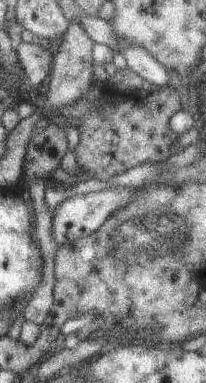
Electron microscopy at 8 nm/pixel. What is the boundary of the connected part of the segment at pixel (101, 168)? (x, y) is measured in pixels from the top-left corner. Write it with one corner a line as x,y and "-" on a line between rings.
126,67
123,70
117,69
113,75
108,76
105,84
92,79
87,92
79,100
73,100
56,110
59,114
67,115
78,130
79,142
74,148
74,158
81,170
85,170
95,180
109,180
133,166
145,162
161,162
169,158
171,144
177,141
177,135
169,128
168,120
179,108
181,101
175,88
168,83
163,88
157,88
155,84
145,82

